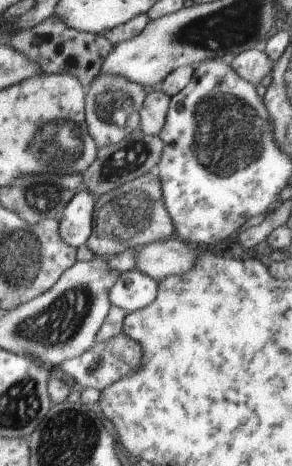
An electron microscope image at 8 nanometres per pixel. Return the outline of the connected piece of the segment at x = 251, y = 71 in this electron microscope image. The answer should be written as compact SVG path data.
M261 47L240 52L234 56L231 66L241 78L258 85L269 72L272 72L272 65L271 60Z

